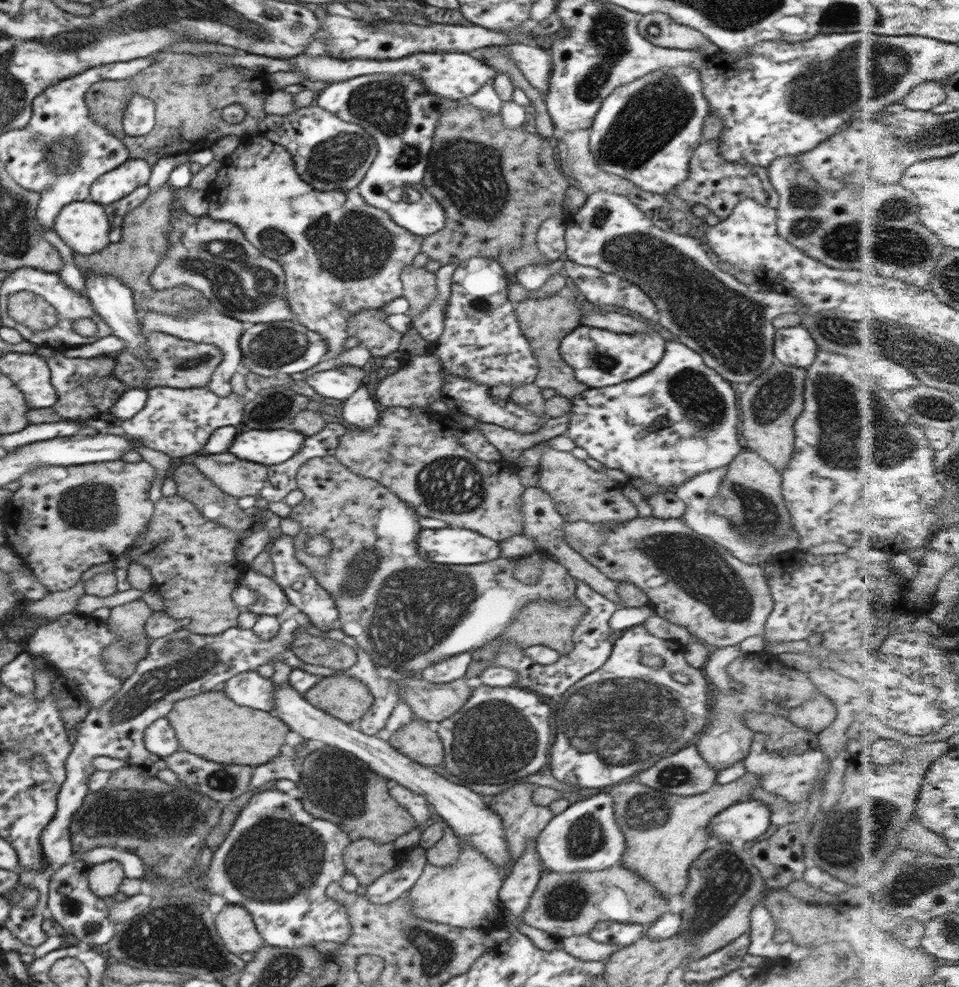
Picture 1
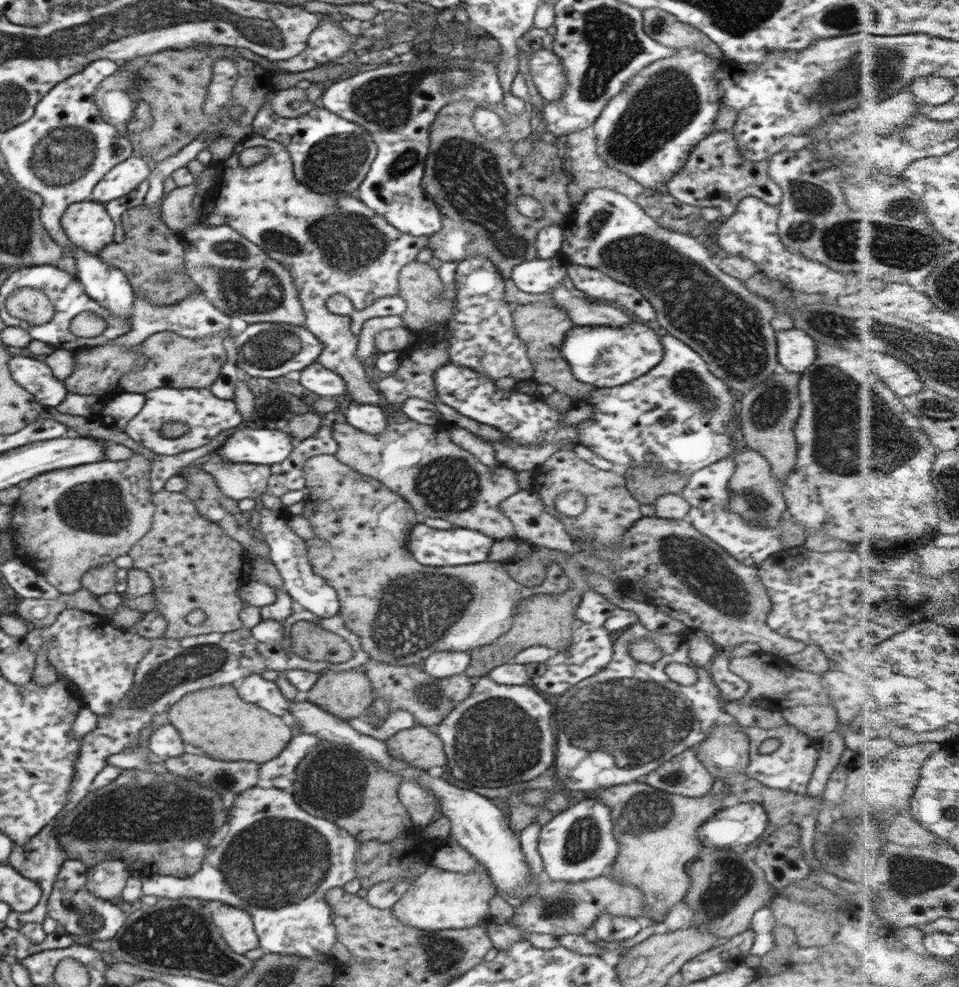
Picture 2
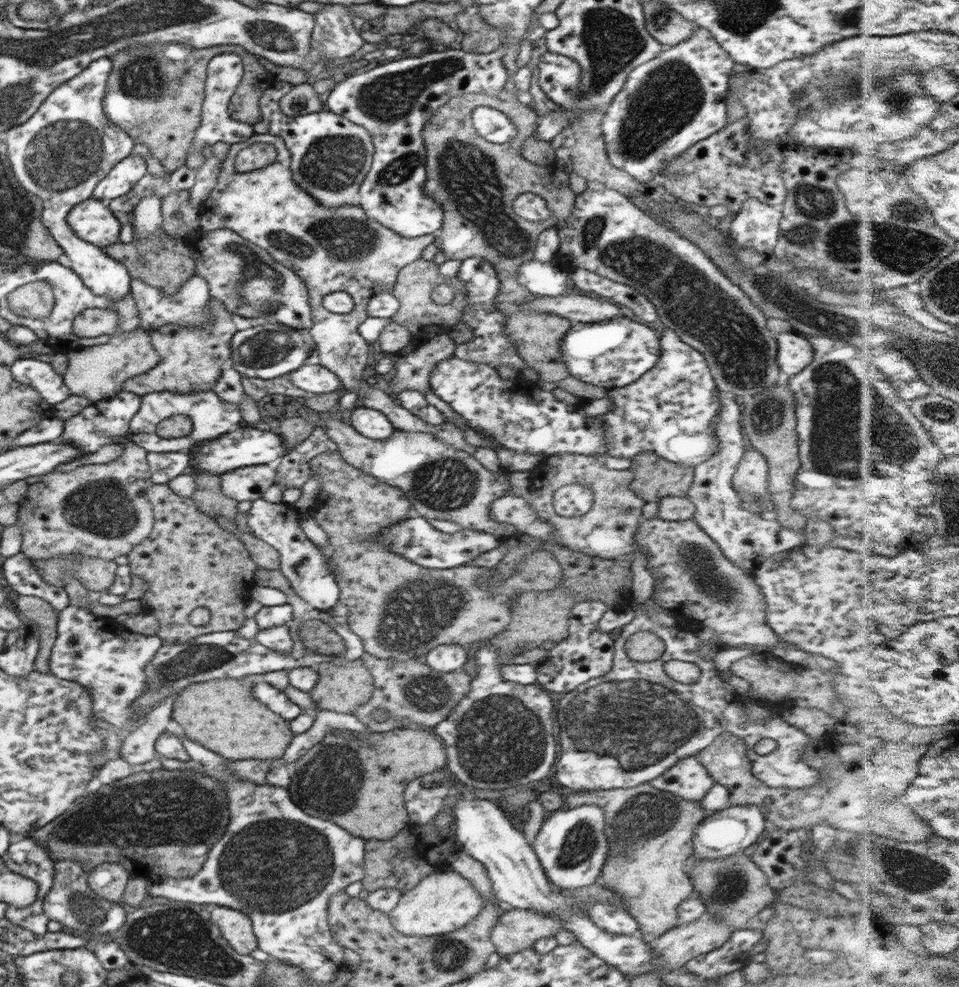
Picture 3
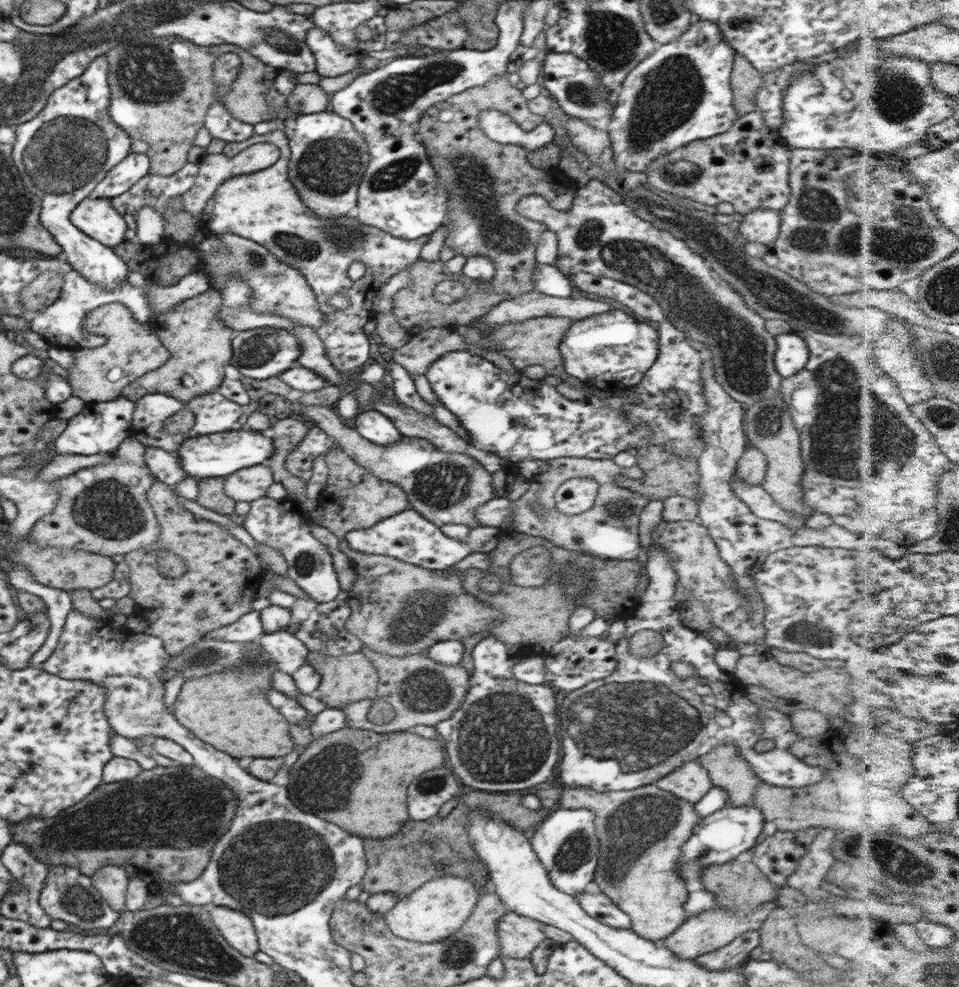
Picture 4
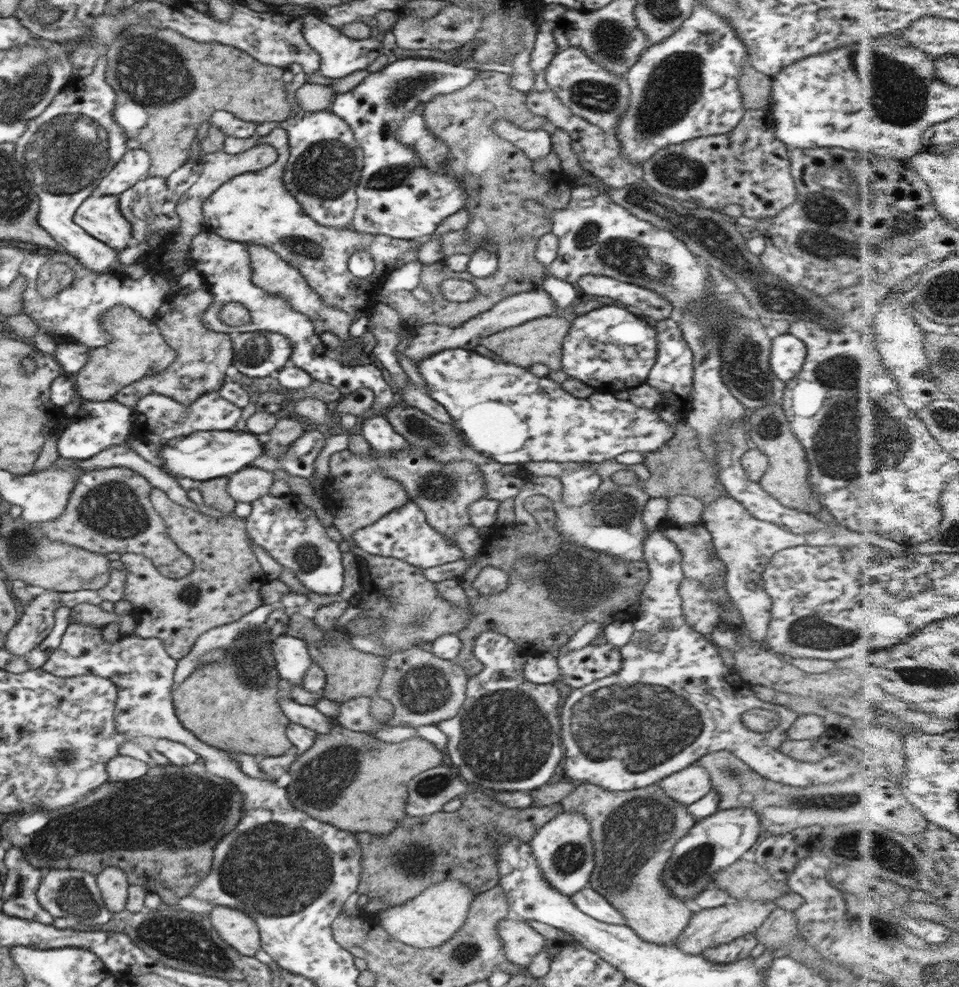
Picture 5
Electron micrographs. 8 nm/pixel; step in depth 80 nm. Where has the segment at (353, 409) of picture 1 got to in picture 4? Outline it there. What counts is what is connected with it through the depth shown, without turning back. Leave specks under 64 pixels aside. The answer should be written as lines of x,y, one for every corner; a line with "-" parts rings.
370,408
358,411
350,424
362,438
377,446
391,446
402,437
383,414

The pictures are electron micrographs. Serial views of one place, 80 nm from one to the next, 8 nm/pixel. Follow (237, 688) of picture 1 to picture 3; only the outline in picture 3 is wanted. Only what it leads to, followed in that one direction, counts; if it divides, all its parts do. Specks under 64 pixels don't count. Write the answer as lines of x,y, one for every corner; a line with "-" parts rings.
257,680
250,688
250,693
253,698
261,701
273,714
279,715
286,721
302,714
302,710
291,703
282,690
273,688
263,680

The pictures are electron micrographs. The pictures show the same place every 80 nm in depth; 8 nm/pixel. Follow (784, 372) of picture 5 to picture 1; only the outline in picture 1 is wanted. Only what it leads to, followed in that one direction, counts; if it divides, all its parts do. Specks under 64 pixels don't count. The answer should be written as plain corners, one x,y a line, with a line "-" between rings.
791,326
774,329
772,353
775,360
797,368
807,368
818,350
805,328

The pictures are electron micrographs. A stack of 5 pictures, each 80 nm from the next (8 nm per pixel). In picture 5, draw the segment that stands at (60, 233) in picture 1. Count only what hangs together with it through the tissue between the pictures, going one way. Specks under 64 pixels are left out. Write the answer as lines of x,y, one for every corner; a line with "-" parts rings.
90,195
75,209
72,220
79,225
89,236
100,240
103,244
114,249
124,249
132,236
130,224
123,218
118,209
117,195
95,197

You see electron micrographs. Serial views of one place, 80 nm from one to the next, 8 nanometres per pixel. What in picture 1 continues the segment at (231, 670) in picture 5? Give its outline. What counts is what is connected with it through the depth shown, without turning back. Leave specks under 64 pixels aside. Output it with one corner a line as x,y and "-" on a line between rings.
215,689
178,700
164,718
168,720
169,726
174,730
181,750
190,752
199,758
217,762
217,764
253,766
266,763
286,748
283,737
289,731
283,721
271,717
267,711
241,706
229,700
224,692

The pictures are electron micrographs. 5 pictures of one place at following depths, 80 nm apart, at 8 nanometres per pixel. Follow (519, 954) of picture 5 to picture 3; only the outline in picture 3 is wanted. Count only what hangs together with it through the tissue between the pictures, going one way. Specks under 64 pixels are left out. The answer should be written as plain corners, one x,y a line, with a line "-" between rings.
509,909
492,927
490,941
499,956
508,955
529,949
538,938
553,937
559,931
563,928
555,918
525,909

